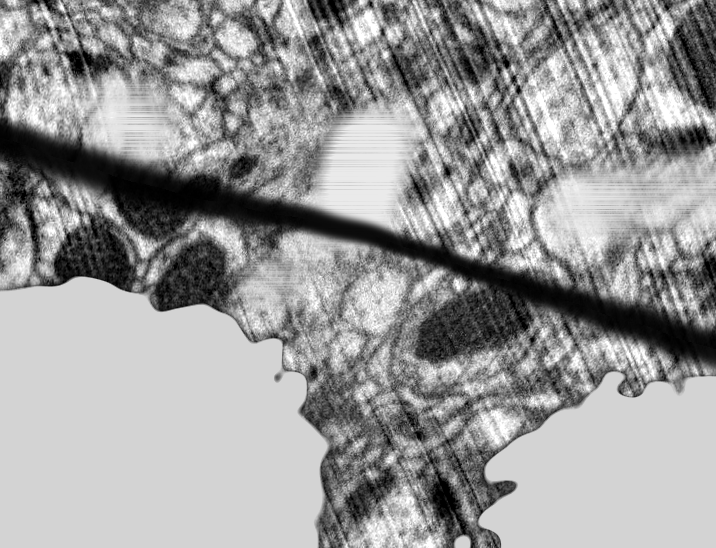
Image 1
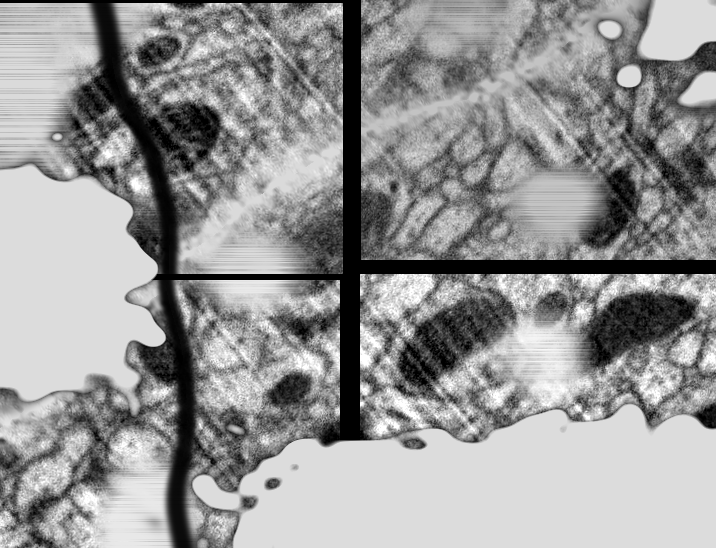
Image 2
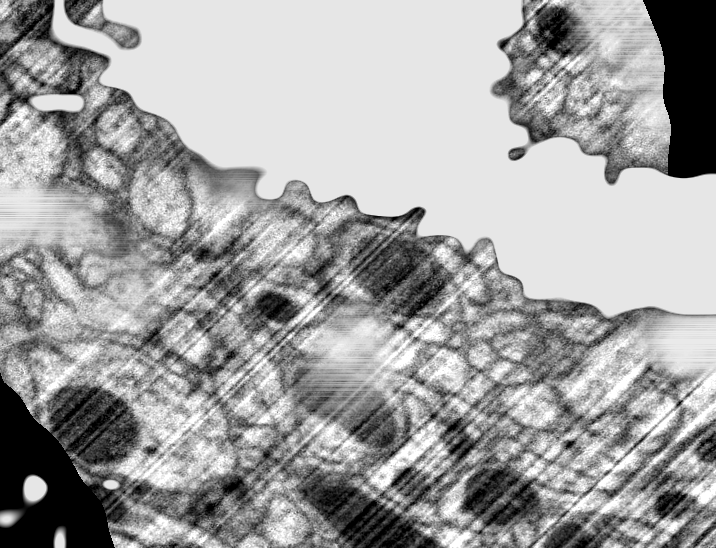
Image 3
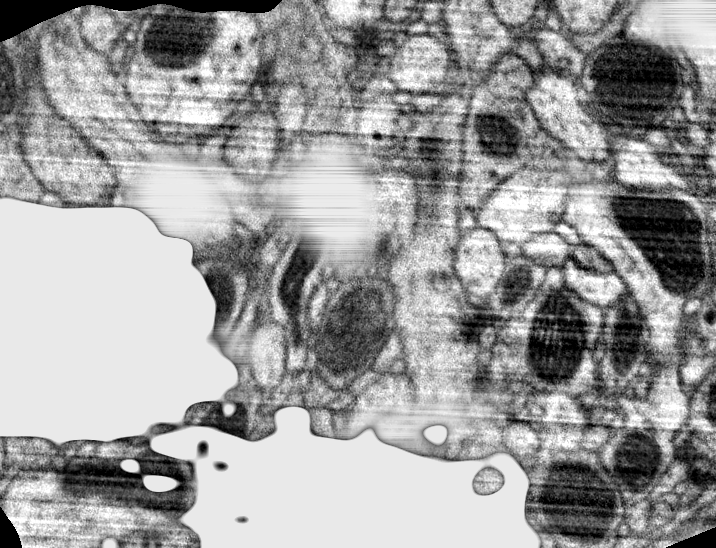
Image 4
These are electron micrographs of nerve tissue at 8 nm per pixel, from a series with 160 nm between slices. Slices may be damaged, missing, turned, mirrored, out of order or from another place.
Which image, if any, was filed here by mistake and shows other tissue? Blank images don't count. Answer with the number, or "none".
none

